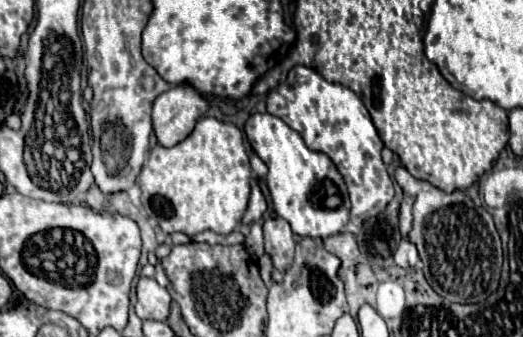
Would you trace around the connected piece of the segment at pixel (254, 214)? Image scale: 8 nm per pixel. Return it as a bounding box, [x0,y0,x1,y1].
[243,184,267,224]

